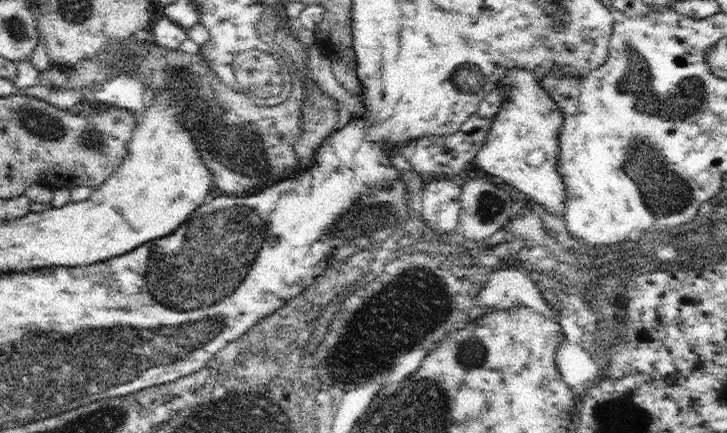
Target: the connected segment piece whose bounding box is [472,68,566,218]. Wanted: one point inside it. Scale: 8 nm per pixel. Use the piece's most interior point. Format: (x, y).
(521, 150)

